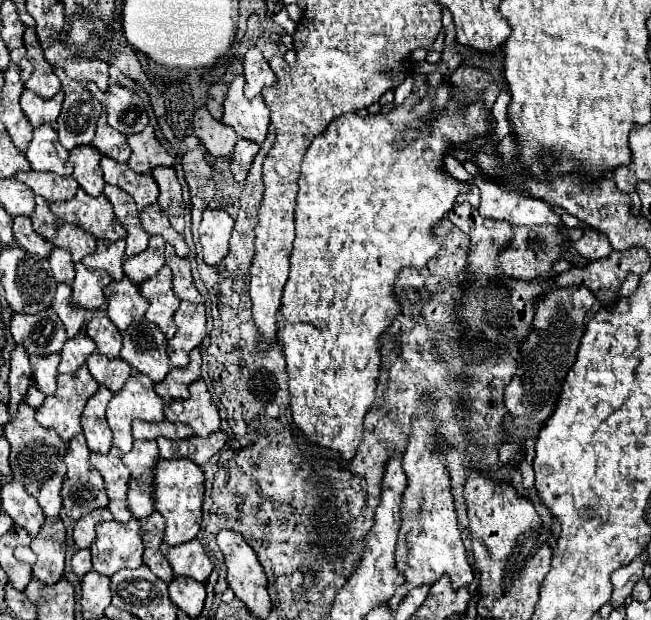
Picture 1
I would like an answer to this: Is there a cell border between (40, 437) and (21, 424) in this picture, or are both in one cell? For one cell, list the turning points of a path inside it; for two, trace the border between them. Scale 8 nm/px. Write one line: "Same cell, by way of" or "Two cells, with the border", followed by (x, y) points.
Same cell, by way of (30, 430)

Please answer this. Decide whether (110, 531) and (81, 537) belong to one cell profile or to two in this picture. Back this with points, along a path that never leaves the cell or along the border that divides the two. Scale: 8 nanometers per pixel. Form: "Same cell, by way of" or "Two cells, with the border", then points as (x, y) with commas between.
Two cells, with the border (90, 549), (90, 546), (92, 545), (92, 542), (94, 542), (94, 538), (96, 535), (96, 524), (101, 521), (113, 519)

